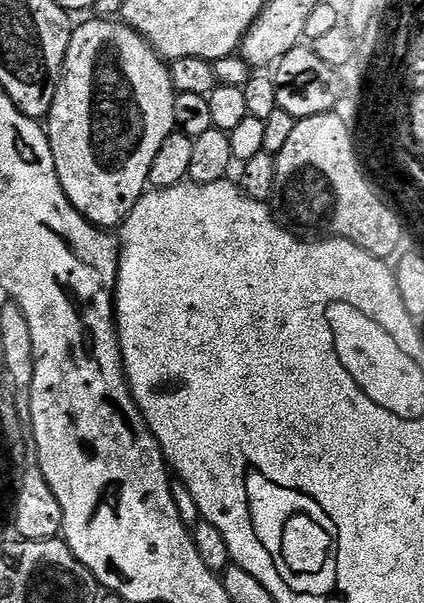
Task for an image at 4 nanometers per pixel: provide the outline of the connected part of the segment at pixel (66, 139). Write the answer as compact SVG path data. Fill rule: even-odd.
M119 19L94 20L87 21L84 25L76 24L72 28L69 51L65 51L65 63L59 76L59 85L55 89L53 107L45 118L45 132L53 151L57 179L61 183L69 203L73 203L73 207L86 221L90 221L92 225L104 231L111 231L114 230L114 225L115 228L122 226L123 221L133 211L135 204L143 198L149 185L149 167L153 167L153 158L156 157L157 150L161 148L161 143L165 143L165 139L169 139L169 135L176 132L175 120L173 119L173 103L176 92L169 79L168 62L151 48L151 44L136 29L124 25Z

